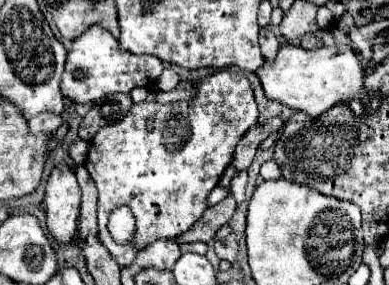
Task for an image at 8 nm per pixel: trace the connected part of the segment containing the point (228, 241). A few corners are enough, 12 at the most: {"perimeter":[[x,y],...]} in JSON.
{"perimeter":[[229,225],[221,231],[221,245],[215,245],[219,259],[235,263],[239,247]]}

